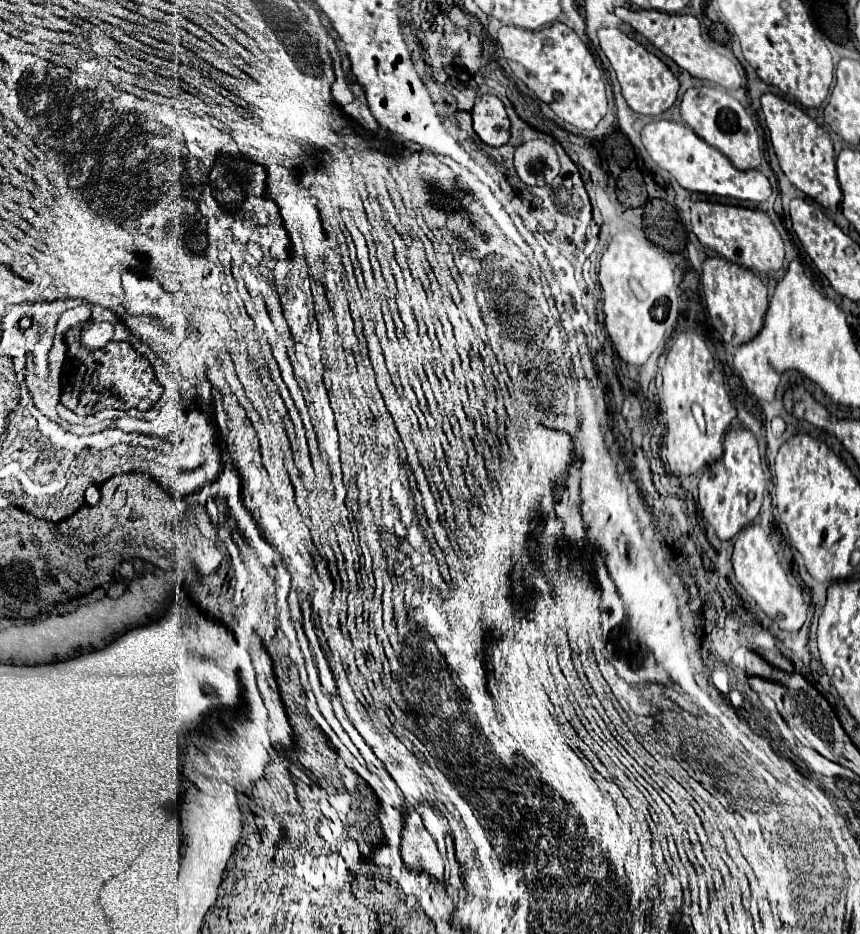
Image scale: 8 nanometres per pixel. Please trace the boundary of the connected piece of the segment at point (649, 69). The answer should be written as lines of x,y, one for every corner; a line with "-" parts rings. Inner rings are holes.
599,29
597,35
601,41
603,53
607,55
607,59
611,61
611,67
617,73
617,79
623,89
623,97
635,113
659,115
675,103
677,91
679,91
679,81
661,59
657,59
643,45
639,45
635,39
627,37
619,29

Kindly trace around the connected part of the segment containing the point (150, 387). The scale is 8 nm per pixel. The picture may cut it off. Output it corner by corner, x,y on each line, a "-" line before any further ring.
73,327
65,341
69,345
69,357
65,359
65,369
61,373
61,403
75,411
77,415
91,415
101,409
151,409
163,387
157,383
149,361
139,355
129,343
111,341
103,349
89,351
81,347
81,327

